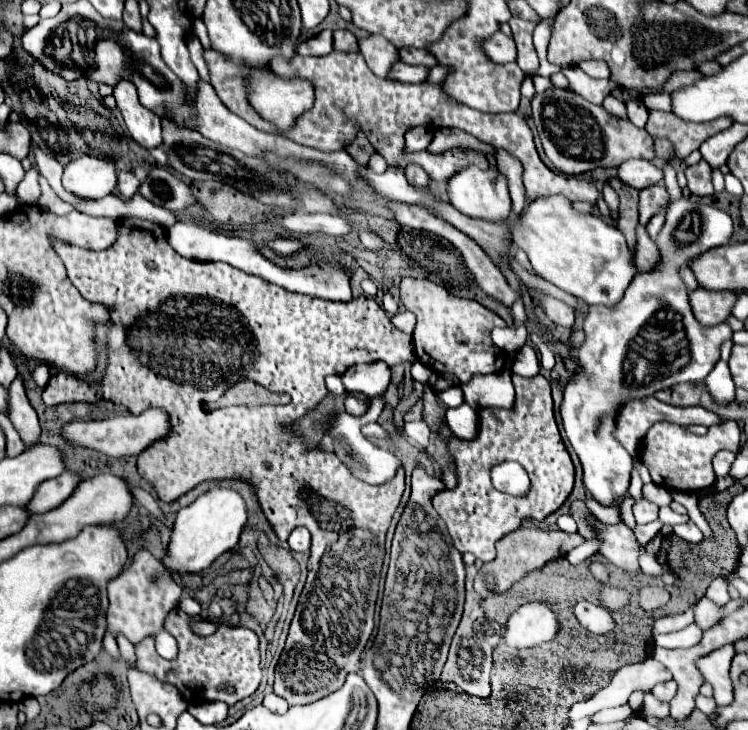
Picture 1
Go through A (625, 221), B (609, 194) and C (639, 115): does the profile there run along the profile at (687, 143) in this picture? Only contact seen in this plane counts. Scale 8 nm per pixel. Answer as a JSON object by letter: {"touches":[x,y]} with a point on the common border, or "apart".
{"A":"apart","B":"apart","C":{"touches":[647,120]}}

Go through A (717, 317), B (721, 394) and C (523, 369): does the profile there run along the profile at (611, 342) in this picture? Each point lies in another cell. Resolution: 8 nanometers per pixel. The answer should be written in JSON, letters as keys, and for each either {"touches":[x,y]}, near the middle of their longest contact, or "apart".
{"A":{"touches":[697,318]},"B":{"touches":[711,370]},"C":"apart"}

